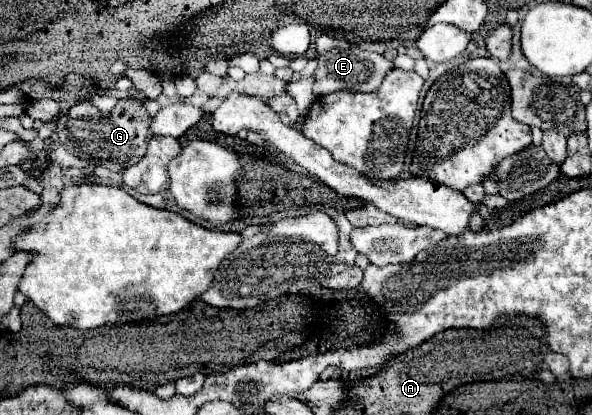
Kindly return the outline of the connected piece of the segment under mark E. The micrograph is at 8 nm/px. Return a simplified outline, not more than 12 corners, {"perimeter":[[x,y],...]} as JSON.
{"perimeter":[[320,33],[312,93],[370,93],[394,67]]}

